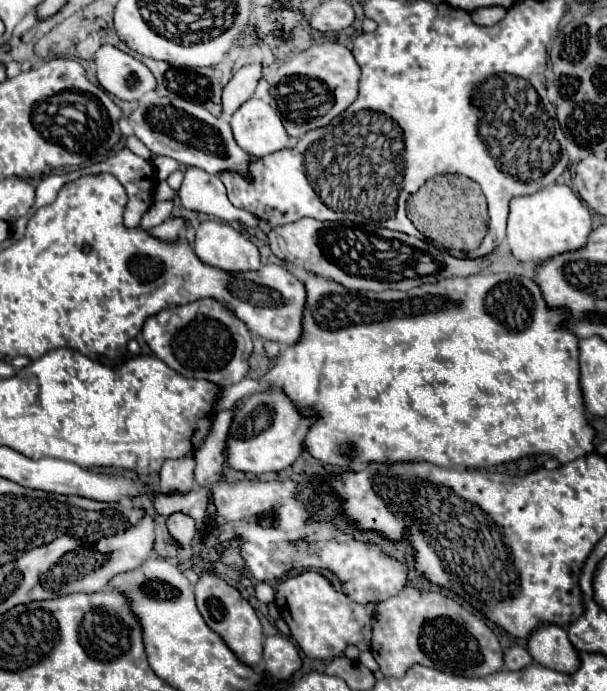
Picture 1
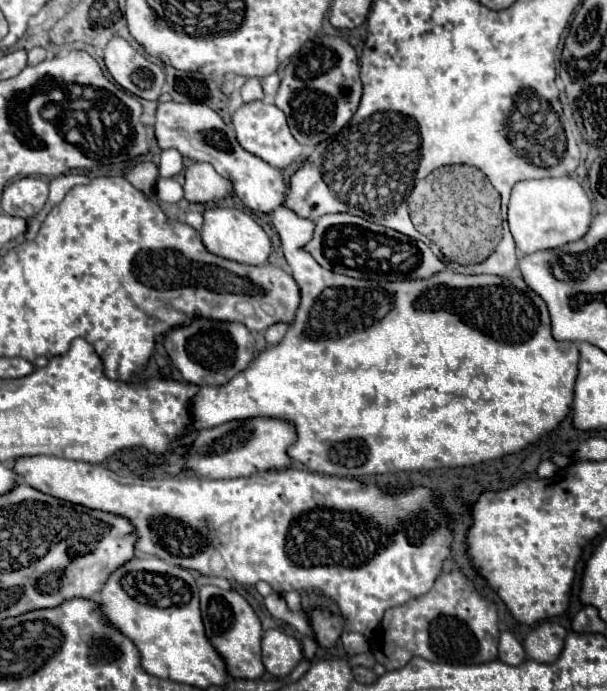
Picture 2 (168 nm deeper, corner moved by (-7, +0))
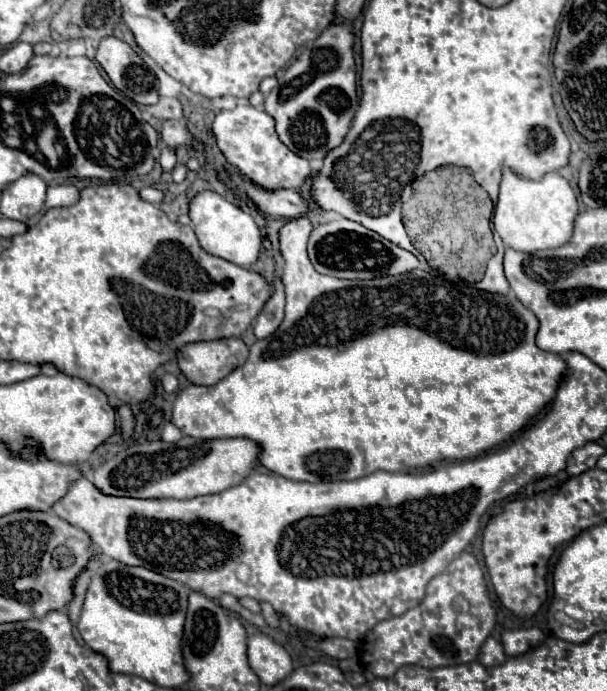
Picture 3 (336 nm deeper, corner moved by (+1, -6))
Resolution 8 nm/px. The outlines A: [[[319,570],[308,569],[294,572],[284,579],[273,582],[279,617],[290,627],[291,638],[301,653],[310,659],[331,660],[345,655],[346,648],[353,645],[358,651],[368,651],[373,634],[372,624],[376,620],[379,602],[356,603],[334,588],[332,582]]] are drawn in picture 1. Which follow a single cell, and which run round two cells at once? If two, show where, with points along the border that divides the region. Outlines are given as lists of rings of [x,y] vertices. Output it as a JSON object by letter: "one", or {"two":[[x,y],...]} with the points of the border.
{"A":"one"}

